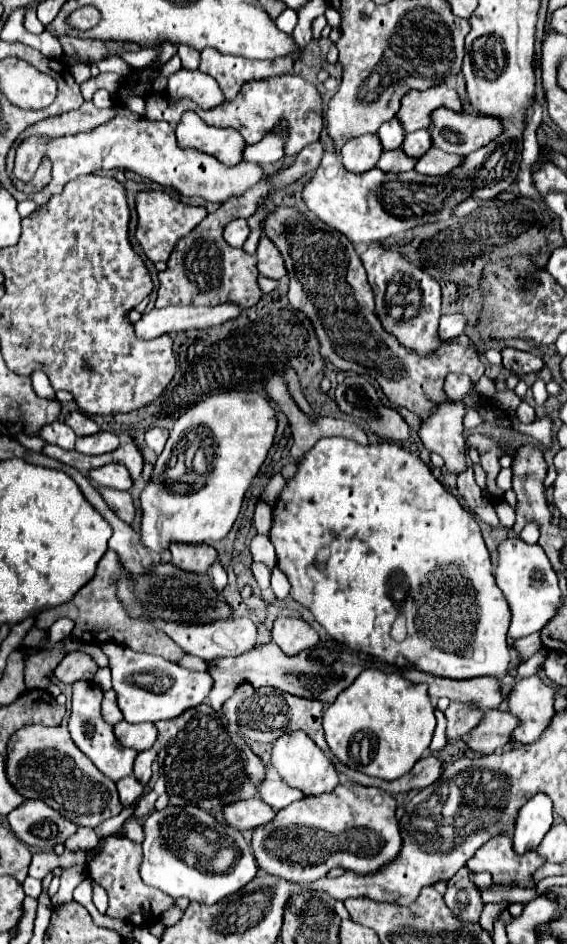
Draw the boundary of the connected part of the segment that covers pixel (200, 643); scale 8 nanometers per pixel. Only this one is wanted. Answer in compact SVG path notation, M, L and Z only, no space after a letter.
M235 617L227 621L215 621L209 625L185 625L185 623L155 623L159 629L163 629L177 645L189 653L203 659L221 659L221 657L239 657L241 653L247 653L249 649L255 649L257 639L257 625L247 617Z

